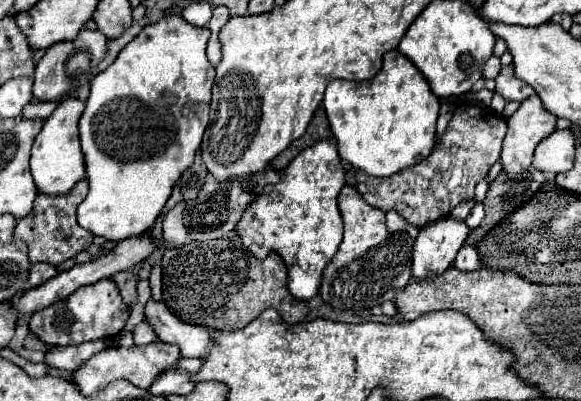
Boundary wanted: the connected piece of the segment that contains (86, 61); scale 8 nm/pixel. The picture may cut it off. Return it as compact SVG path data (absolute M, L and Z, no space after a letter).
M83 28L81 34L71 42L57 42L49 46L35 68L33 98L39 102L57 102L63 100L71 90L87 86L99 72L97 66L101 64L105 54L107 54L107 38L99 30L91 32L87 28Z

